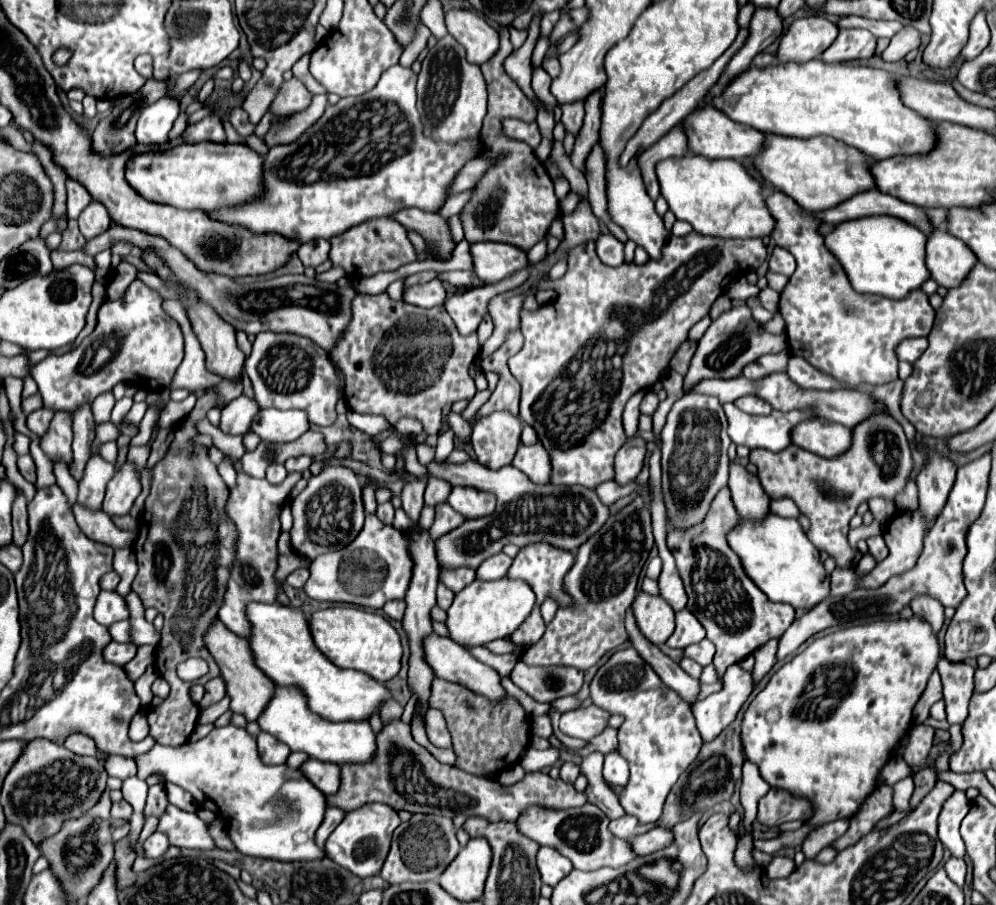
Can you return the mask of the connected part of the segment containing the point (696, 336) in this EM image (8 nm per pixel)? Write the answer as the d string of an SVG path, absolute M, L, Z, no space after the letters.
M710 316L702 318L698 324L694 324L694 326L690 328L690 332L688 332L688 338L690 338L690 340L700 340L700 338L702 338L702 334L706 332L706 328L710 326L710 322L712 322L712 320L710 320Z

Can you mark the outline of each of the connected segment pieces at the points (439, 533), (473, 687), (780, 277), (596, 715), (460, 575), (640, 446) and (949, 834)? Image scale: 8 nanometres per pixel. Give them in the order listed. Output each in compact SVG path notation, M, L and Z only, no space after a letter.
M438 504L436 506L436 520L432 524L432 528L428 530L432 540L436 542L438 538L442 538L444 534L452 532L454 528L458 528L464 522L464 516L460 516L456 510L452 510L448 504Z
M432 634L432 636L426 638L426 642L424 642L424 652L426 652L428 664L432 666L432 670L434 670L434 674L436 674L438 678L444 678L444 680L448 680L448 682L460 684L460 686L468 688L470 692L476 692L476 694L488 698L490 702L502 702L504 698L508 698L504 686L500 684L500 674L498 674L494 668L490 668L490 666L482 664L480 660L476 660L468 650L464 650L464 648L462 648L460 644L456 644L454 640L442 638L442 636L438 636L438 634Z
M766 272L766 278L768 278L768 286L774 288L776 292L782 292L784 290L784 284L788 282L788 278L784 274L774 274L774 272Z
M586 706L574 712L566 712L560 718L560 732L572 738L580 738L580 740L592 740L594 736L598 736L608 722L610 714L604 712L602 708Z
M460 566L460 568L442 568L440 570L440 582L454 590L454 592L460 592L464 586L468 586L470 582L476 580L476 570L474 568L468 568L468 566Z
M628 438L614 458L614 482L620 486L634 482L644 466L644 456L646 456L644 440Z
M958 790L954 796L950 796L940 812L938 818L938 836L944 844L944 848L950 850L952 856L962 858L962 836L960 836L960 822L968 814L968 798L966 794L960 794Z

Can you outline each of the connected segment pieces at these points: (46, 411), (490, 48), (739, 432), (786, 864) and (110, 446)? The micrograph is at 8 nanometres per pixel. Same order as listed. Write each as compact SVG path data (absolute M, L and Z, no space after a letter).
M42 408L42 410L32 412L32 414L28 416L26 424L28 424L30 432L42 436L42 434L48 430L48 424L50 424L52 418L54 418L54 410L52 410L52 408Z
M450 10L446 14L448 32L466 48L468 62L484 64L500 48L500 34L476 12Z
M724 404L724 412L728 418L728 436L732 442L742 444L750 450L784 450L790 446L790 430L798 422L814 416L810 410L772 410L768 416L754 416L742 412L736 408L736 404Z
M772 856L772 862L766 866L766 874L770 878L788 878L794 872L794 860L786 856Z
M108 442L108 444L100 446L100 454L104 456L106 462L116 464L116 458L118 458L118 446L116 446L116 442Z

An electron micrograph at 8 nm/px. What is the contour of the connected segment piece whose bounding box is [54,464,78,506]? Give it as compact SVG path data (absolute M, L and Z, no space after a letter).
M54 464L54 474L56 474L56 480L58 480L60 490L62 490L64 496L68 498L68 504L74 506L74 502L76 502L76 492L78 492L78 484L76 484L74 476L70 474L68 466L66 466L66 464Z

